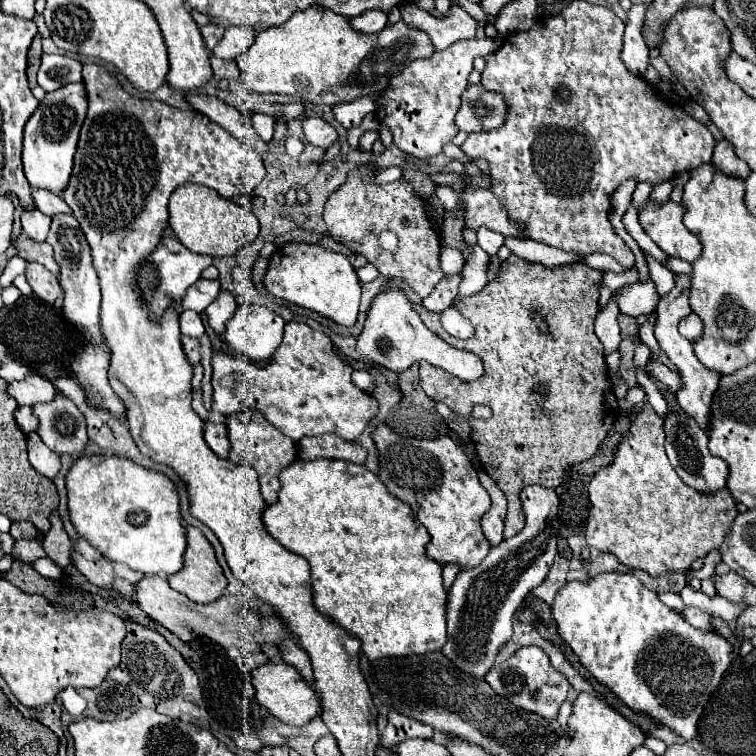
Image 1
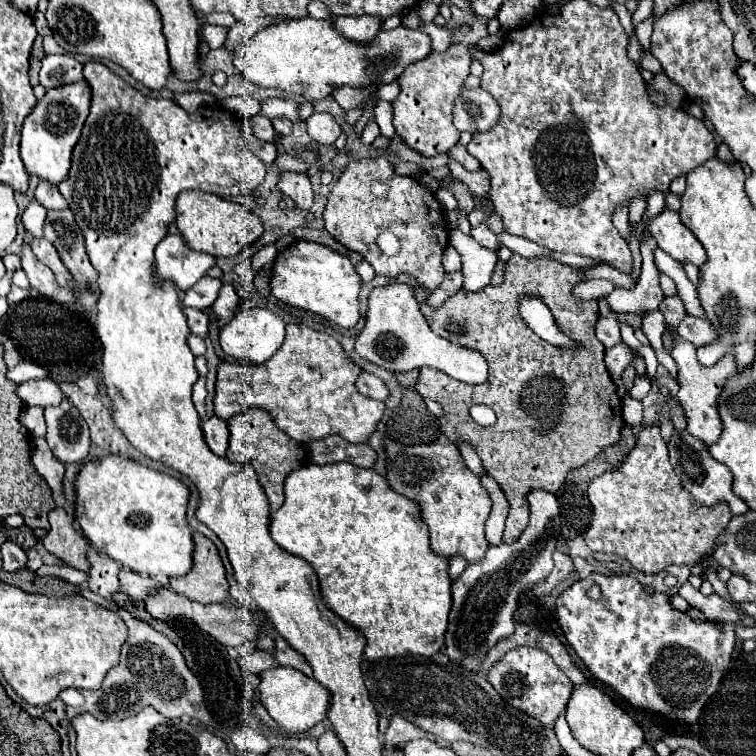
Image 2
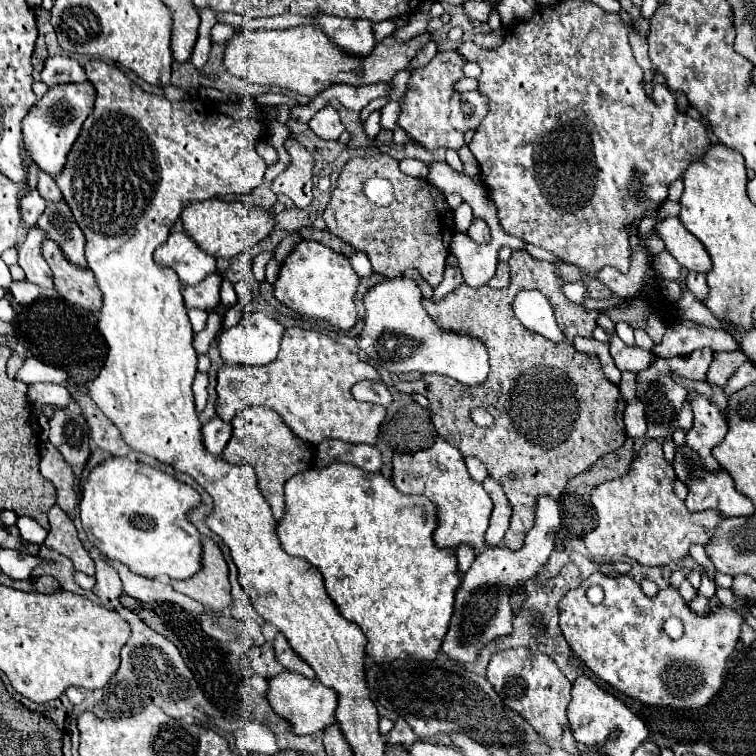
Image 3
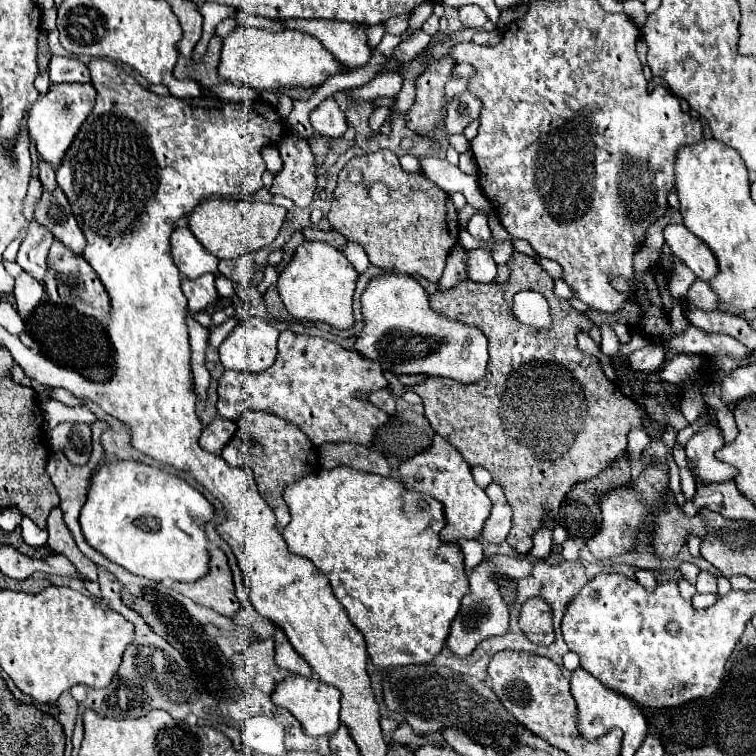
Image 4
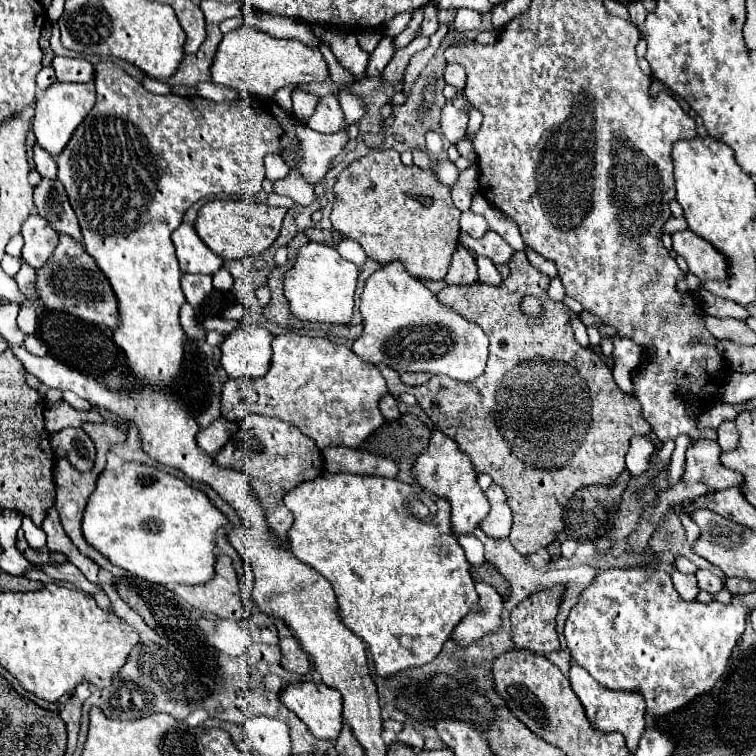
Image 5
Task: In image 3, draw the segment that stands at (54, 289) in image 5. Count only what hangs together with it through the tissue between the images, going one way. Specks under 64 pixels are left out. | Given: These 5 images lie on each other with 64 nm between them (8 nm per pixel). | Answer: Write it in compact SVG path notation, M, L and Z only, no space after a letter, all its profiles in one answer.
M54 240L44 242L44 260L52 268L54 292L60 300L72 306L80 306L92 314L100 312L102 292L90 268L80 268L72 264Z

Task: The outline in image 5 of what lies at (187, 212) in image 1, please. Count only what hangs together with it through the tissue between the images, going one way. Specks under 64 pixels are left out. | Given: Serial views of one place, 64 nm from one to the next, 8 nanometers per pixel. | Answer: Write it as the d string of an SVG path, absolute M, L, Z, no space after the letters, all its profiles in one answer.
M212 200L198 210L194 226L202 242L222 260L240 260L246 256L258 256L272 246L280 234L286 212L288 208L272 208L268 204L256 204L248 200Z

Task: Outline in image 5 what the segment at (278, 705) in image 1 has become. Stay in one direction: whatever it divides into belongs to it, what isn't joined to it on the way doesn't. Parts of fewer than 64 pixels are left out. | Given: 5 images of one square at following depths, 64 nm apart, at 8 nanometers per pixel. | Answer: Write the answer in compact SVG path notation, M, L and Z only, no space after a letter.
M294 682L280 692L288 706L316 738L336 740L342 730L342 696L324 682Z

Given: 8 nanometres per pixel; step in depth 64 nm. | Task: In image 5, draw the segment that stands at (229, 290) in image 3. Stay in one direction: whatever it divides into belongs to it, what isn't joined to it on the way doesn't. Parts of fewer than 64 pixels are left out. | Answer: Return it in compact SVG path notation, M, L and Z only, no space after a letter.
M220 268L220 270L214 274L214 288L218 288L218 290L230 290L232 286L234 286L232 274L230 274L226 268Z

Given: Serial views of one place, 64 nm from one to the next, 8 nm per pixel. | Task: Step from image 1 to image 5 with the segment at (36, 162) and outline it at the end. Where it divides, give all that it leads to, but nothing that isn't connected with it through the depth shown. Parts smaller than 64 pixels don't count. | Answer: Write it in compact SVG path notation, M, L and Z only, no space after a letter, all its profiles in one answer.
M54 82L44 90L42 96L36 100L36 114L32 118L32 130L36 134L36 142L48 150L52 156L58 156L62 148L68 144L72 132L78 128L78 124L86 118L86 114L92 110L96 102L96 86L94 82L88 84L64 84Z

